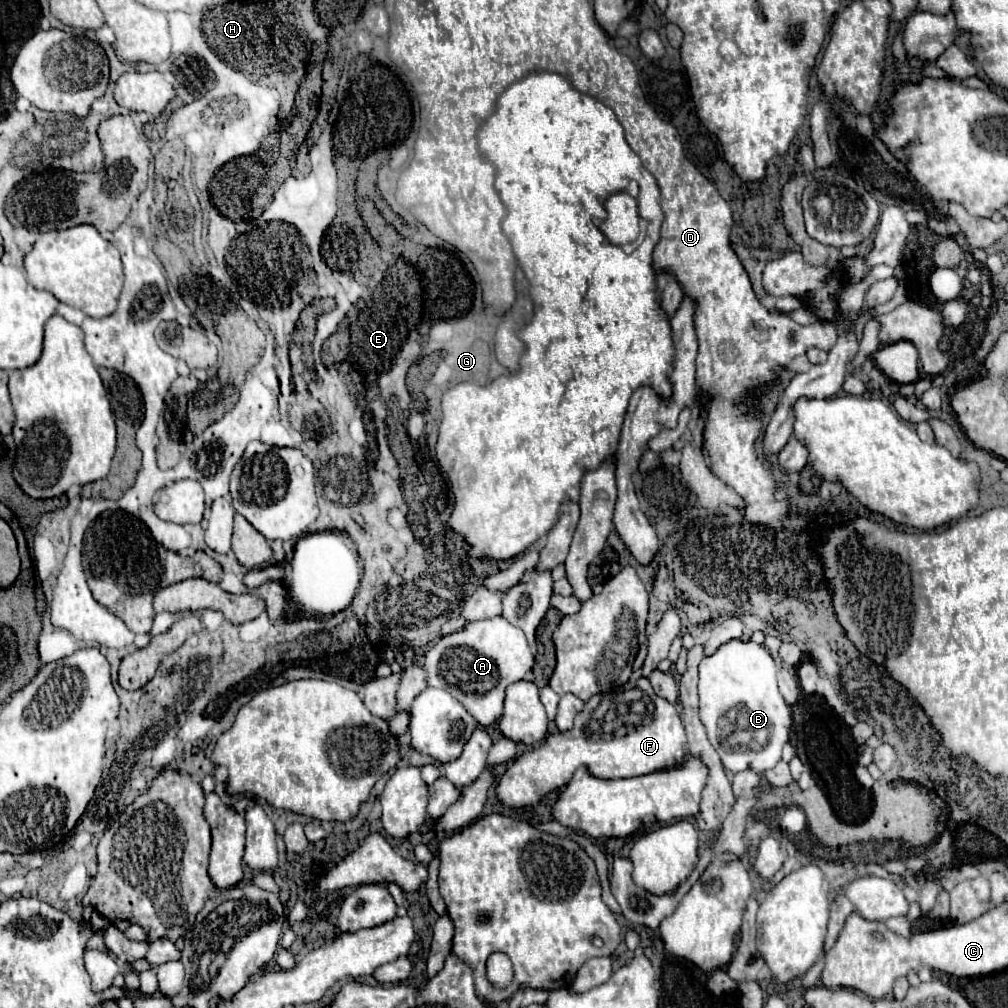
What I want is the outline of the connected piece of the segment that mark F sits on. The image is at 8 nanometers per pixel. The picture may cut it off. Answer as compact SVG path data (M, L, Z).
M626 684L608 694L592 696L576 716L572 730L550 734L542 746L516 758L512 768L500 778L496 794L510 808L534 806L544 794L566 786L578 766L588 766L596 778L632 778L682 766L688 754L678 710L656 696L650 684Z

